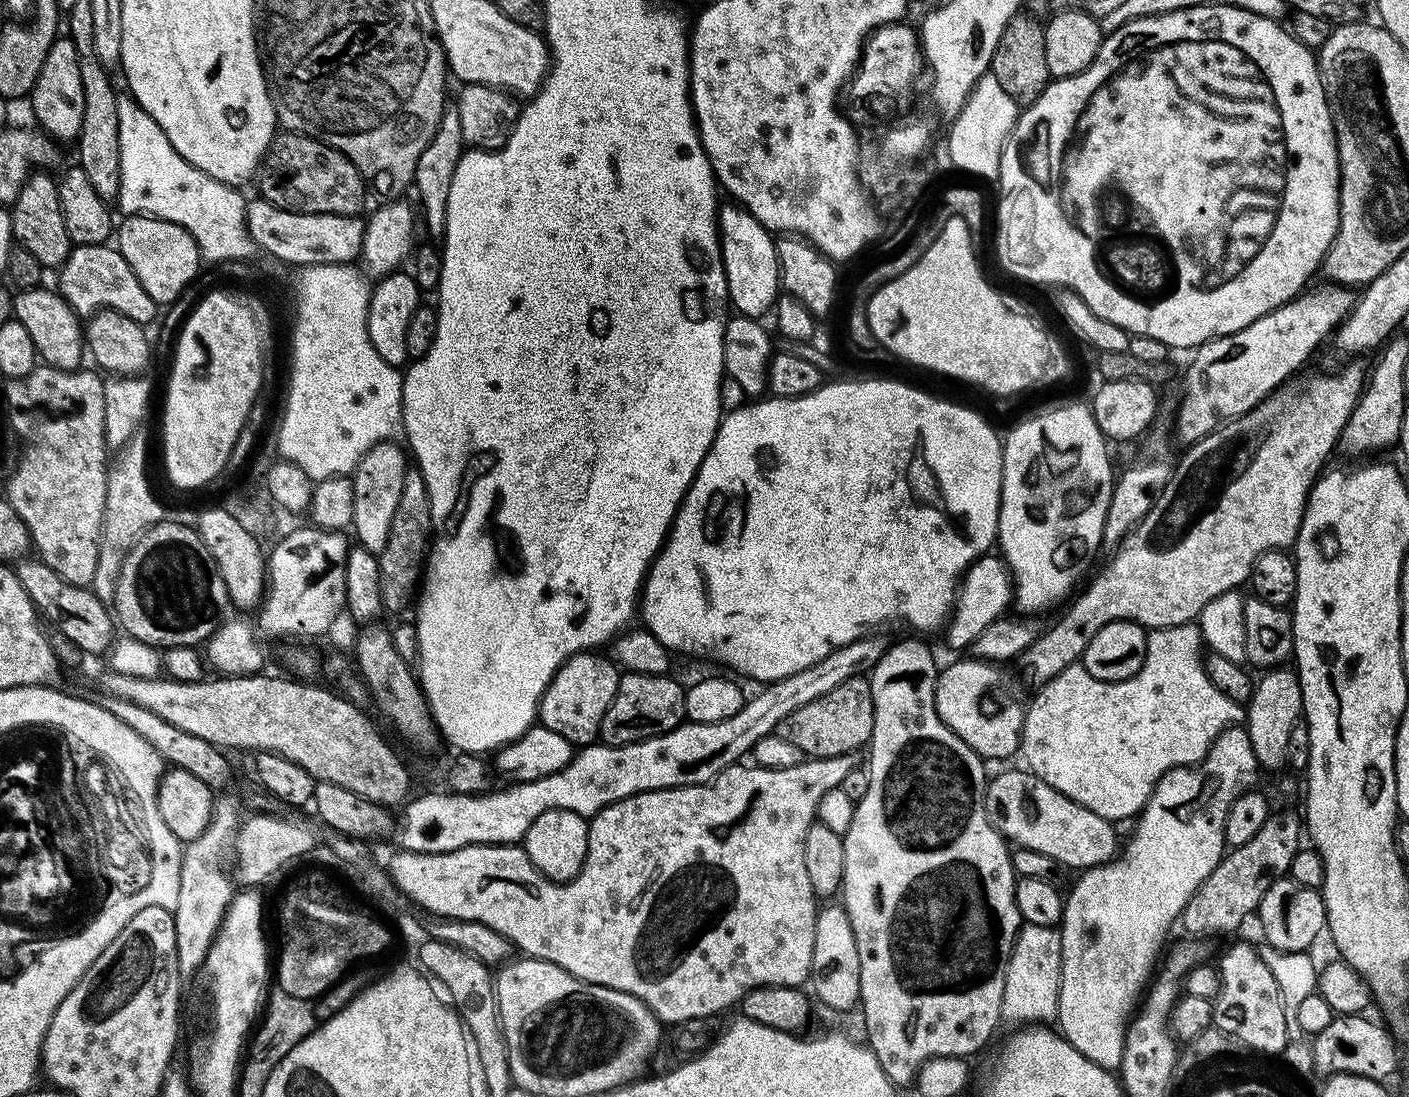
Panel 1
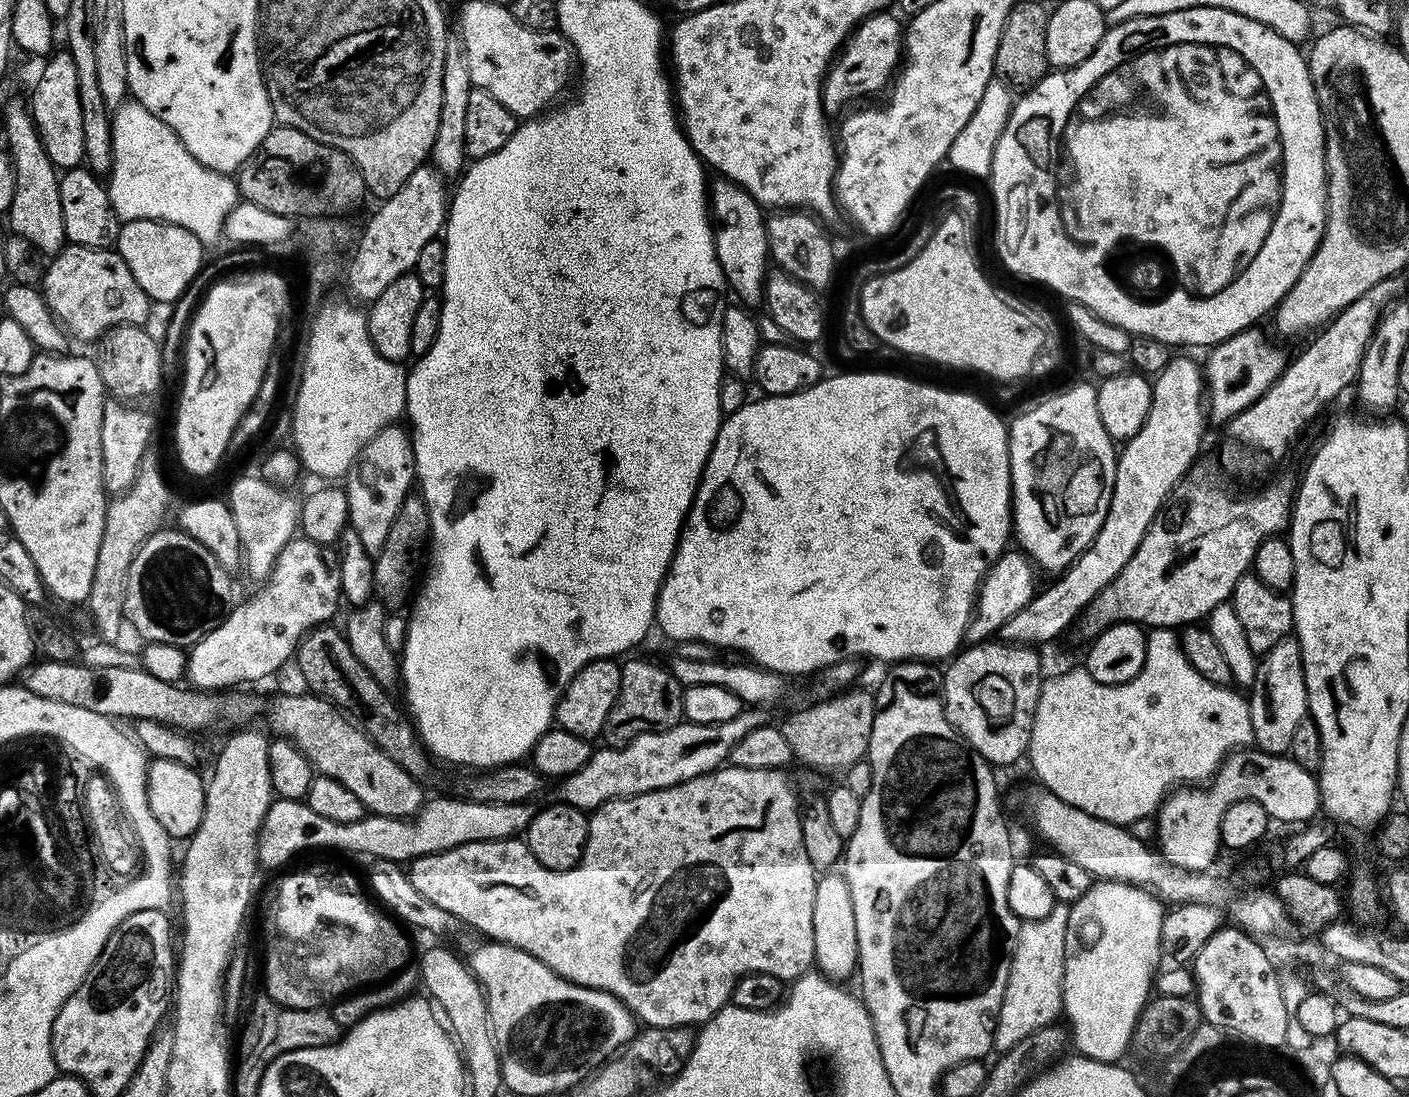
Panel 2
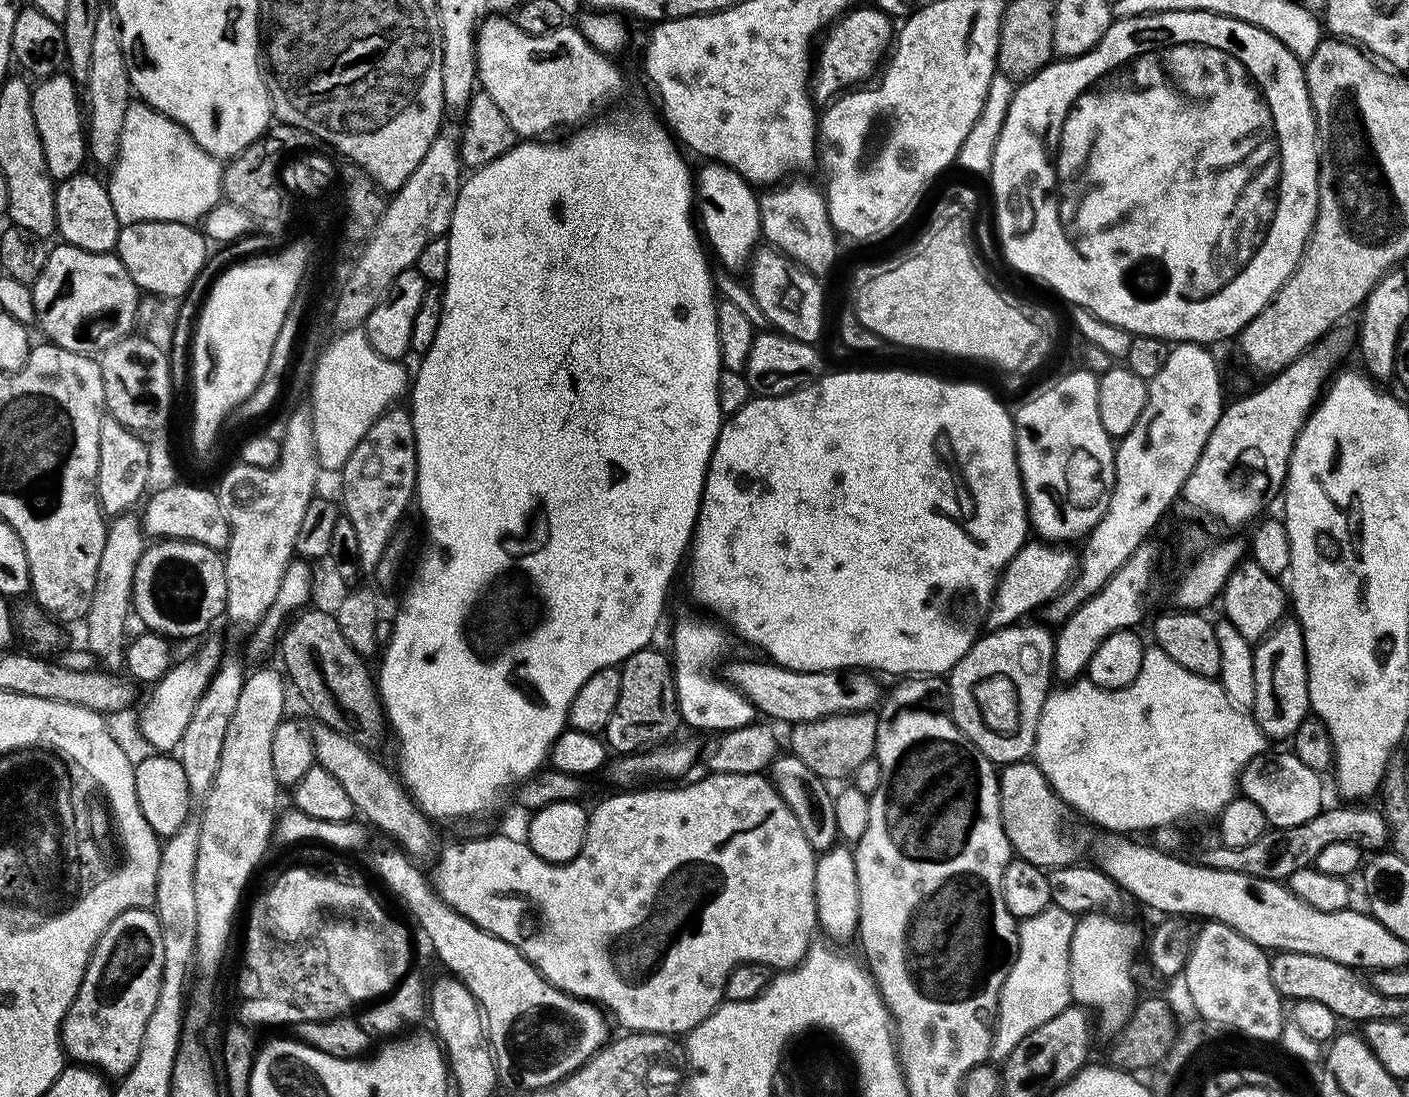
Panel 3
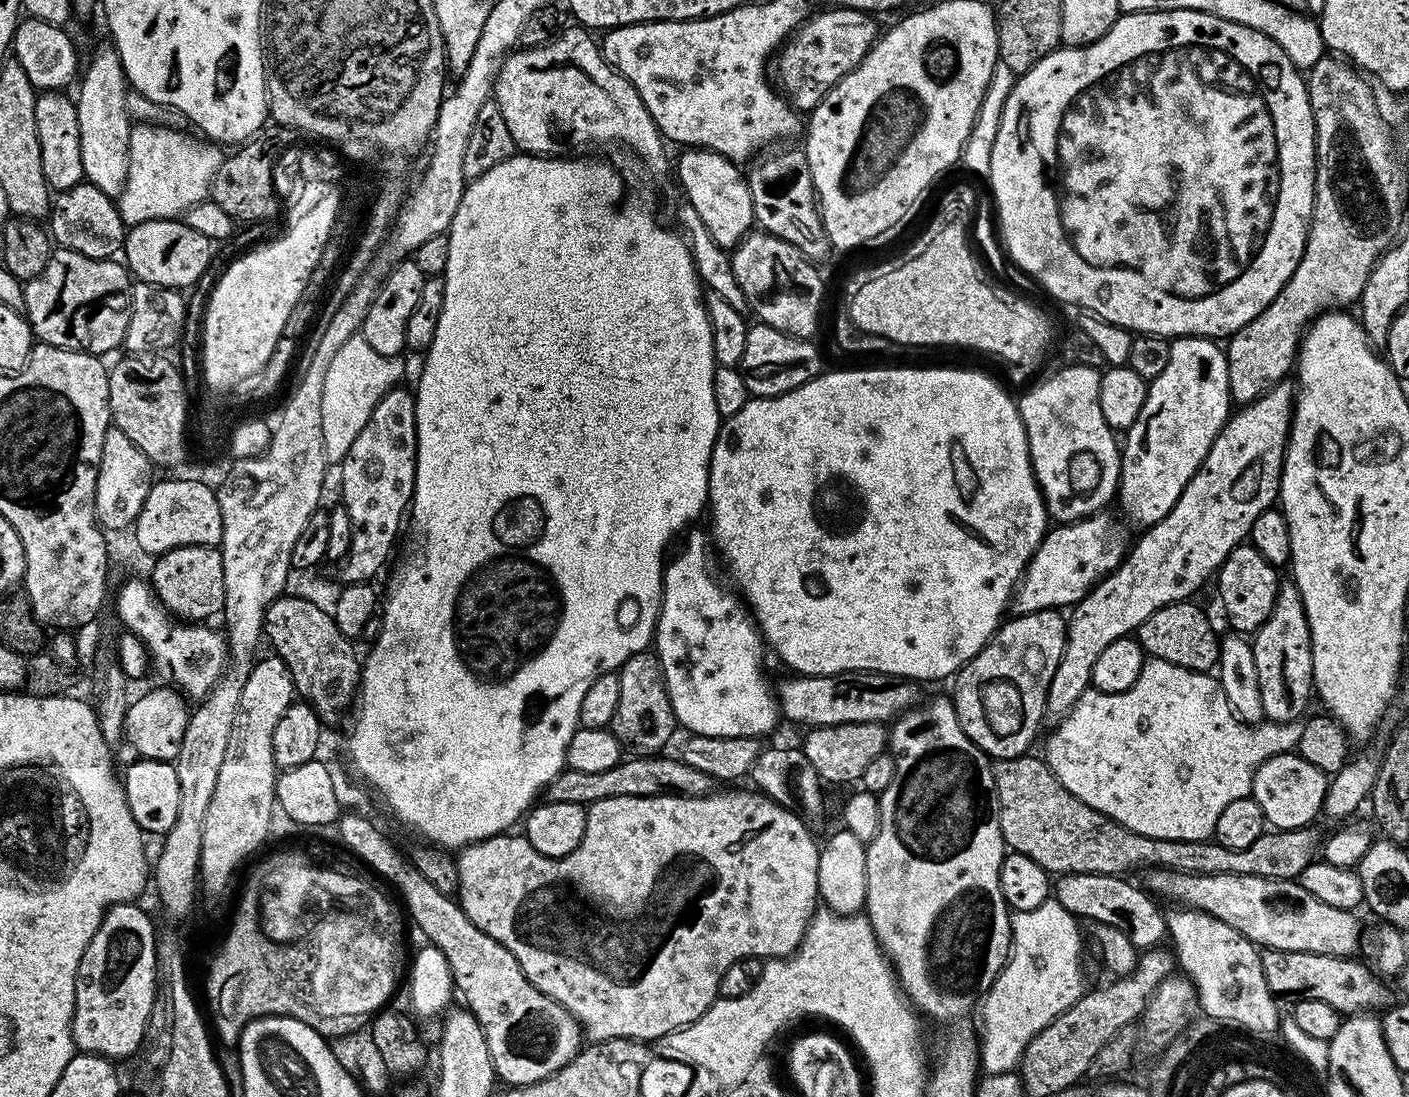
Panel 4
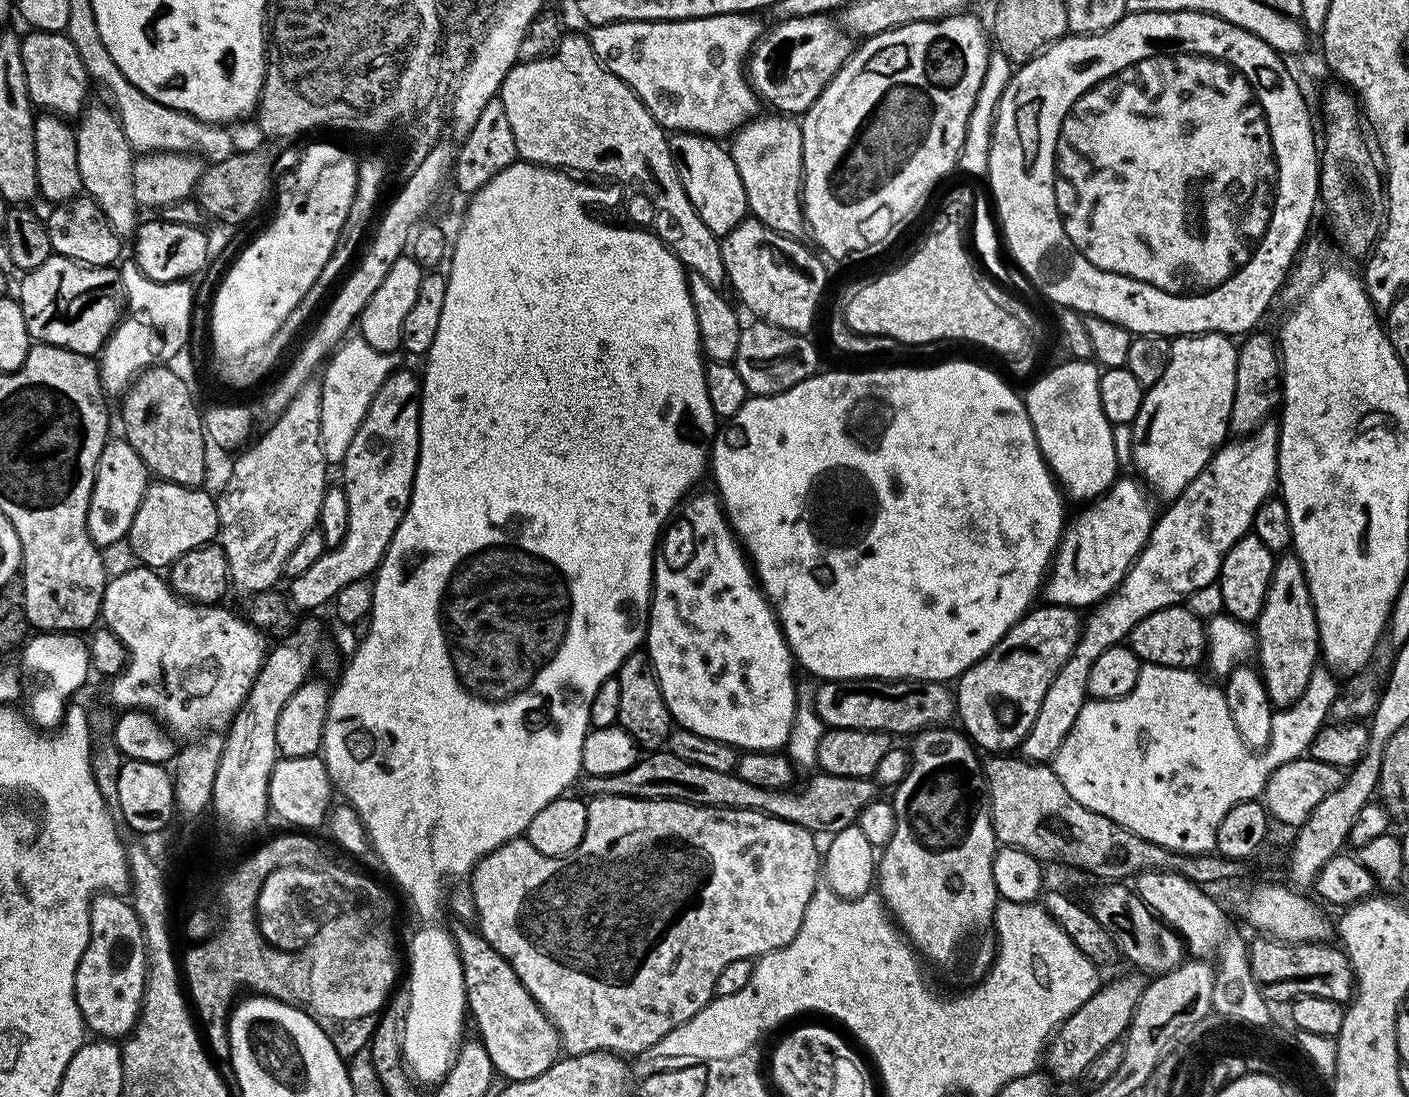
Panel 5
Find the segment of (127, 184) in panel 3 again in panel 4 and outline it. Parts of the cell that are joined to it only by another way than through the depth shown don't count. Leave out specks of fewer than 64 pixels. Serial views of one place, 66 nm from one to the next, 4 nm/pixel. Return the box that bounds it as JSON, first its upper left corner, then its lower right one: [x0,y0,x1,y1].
[118,122,224,226]

